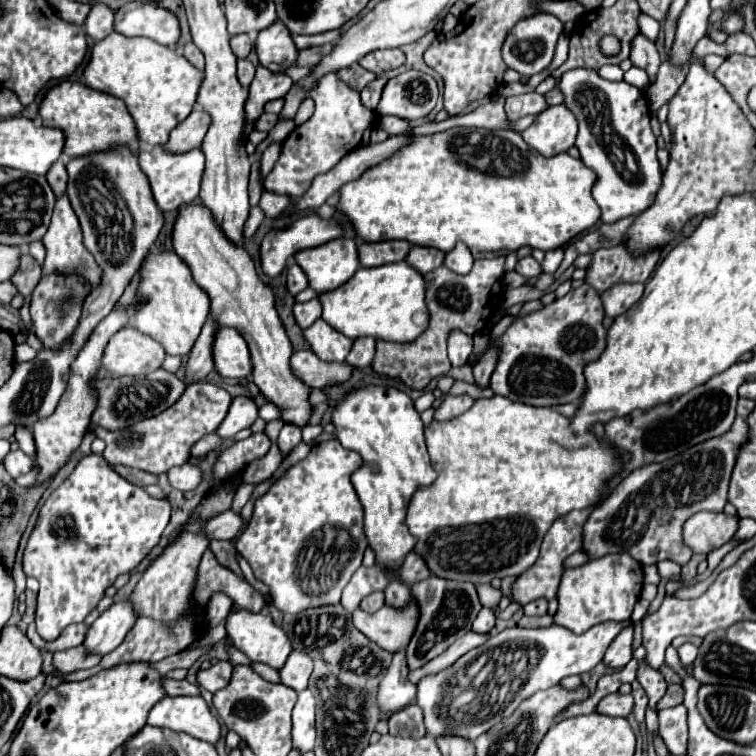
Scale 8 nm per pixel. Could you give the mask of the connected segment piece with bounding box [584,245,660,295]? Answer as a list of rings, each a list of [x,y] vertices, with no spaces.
[[[624,245],[598,249],[592,253],[584,281],[592,285],[600,295],[616,283],[646,283],[656,267],[658,257],[658,251],[642,257],[632,257]]]

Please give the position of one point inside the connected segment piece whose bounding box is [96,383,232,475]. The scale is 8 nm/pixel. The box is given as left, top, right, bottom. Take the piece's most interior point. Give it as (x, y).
(156, 445)

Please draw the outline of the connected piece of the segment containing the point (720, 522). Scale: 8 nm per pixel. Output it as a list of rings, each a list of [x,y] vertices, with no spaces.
[[[700,511],[686,521],[686,527],[684,527],[686,545],[694,553],[706,555],[722,547],[724,543],[728,543],[738,531],[738,523],[740,523],[738,515]]]

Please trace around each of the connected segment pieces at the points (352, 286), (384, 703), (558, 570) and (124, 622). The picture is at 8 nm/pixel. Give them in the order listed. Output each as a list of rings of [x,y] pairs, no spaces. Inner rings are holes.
[[[402,261],[372,269],[360,267],[342,287],[326,291],[318,295],[318,299],[322,303],[322,319],[350,339],[368,335],[374,339],[408,343],[414,341],[428,323],[424,293],[426,287],[422,275]]]
[[[406,649],[394,653],[392,665],[386,677],[380,683],[378,691],[378,707],[380,711],[398,711],[412,703],[416,697],[416,685],[408,681],[408,665],[406,665]]]
[[[590,509],[586,511],[572,511],[570,515],[558,519],[550,531],[546,533],[546,539],[542,541],[542,549],[540,549],[540,557],[534,563],[534,567],[530,567],[530,571],[526,571],[524,575],[520,575],[520,579],[514,583],[512,587],[512,595],[520,605],[526,605],[530,601],[536,599],[554,599],[556,597],[556,589],[560,583],[560,577],[564,573],[562,563],[568,555],[572,555],[574,551],[580,549],[582,545],[582,523],[586,521],[586,515],[590,515]]]
[[[128,599],[122,603],[114,603],[90,625],[90,631],[84,639],[84,647],[88,649],[88,653],[96,655],[110,653],[124,641],[136,619],[138,613],[134,611],[134,605]]]

